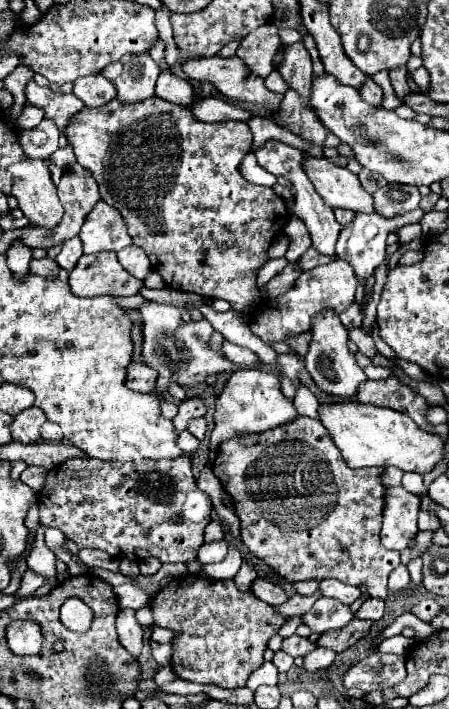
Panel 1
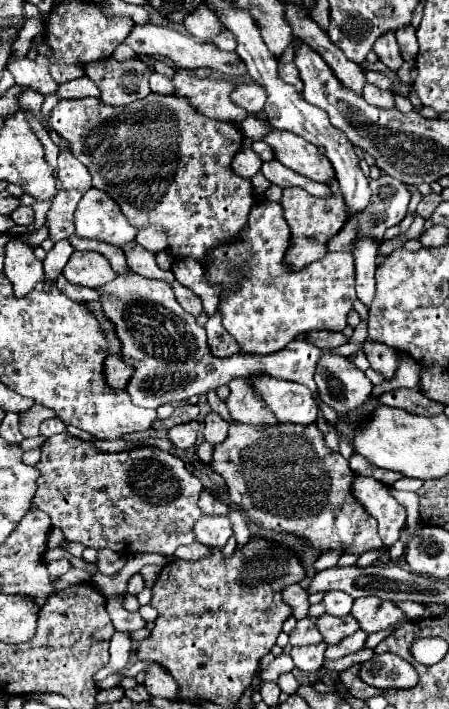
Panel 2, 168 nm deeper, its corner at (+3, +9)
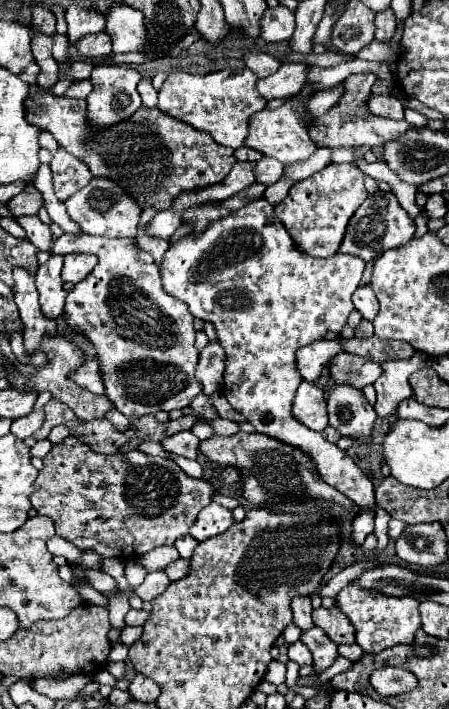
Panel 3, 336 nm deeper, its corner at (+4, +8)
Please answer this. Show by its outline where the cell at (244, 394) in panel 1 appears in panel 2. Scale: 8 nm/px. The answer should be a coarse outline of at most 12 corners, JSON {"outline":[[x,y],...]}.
{"outline":[[270,375],[252,387],[280,423],[316,421],[304,385]]}

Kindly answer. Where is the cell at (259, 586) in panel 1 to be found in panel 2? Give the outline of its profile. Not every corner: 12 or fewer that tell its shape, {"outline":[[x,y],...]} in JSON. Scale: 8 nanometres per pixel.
{"outline":[[300,585],[282,589],[282,601],[294,607],[294,617],[308,613],[308,593]]}

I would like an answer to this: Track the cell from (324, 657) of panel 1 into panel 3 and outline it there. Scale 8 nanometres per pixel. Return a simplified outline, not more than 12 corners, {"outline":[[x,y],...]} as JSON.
{"outline":[[303,642],[289,646],[289,658],[311,666],[311,652]]}

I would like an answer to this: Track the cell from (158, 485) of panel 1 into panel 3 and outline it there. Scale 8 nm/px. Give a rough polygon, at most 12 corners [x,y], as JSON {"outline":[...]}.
{"outline":[[69,436],[31,504],[103,558],[175,544],[213,486]]}

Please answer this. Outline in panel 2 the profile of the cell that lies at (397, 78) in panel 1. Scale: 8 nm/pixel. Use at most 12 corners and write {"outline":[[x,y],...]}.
{"outline":[[394,33],[376,41],[374,53],[392,73],[404,63]]}

